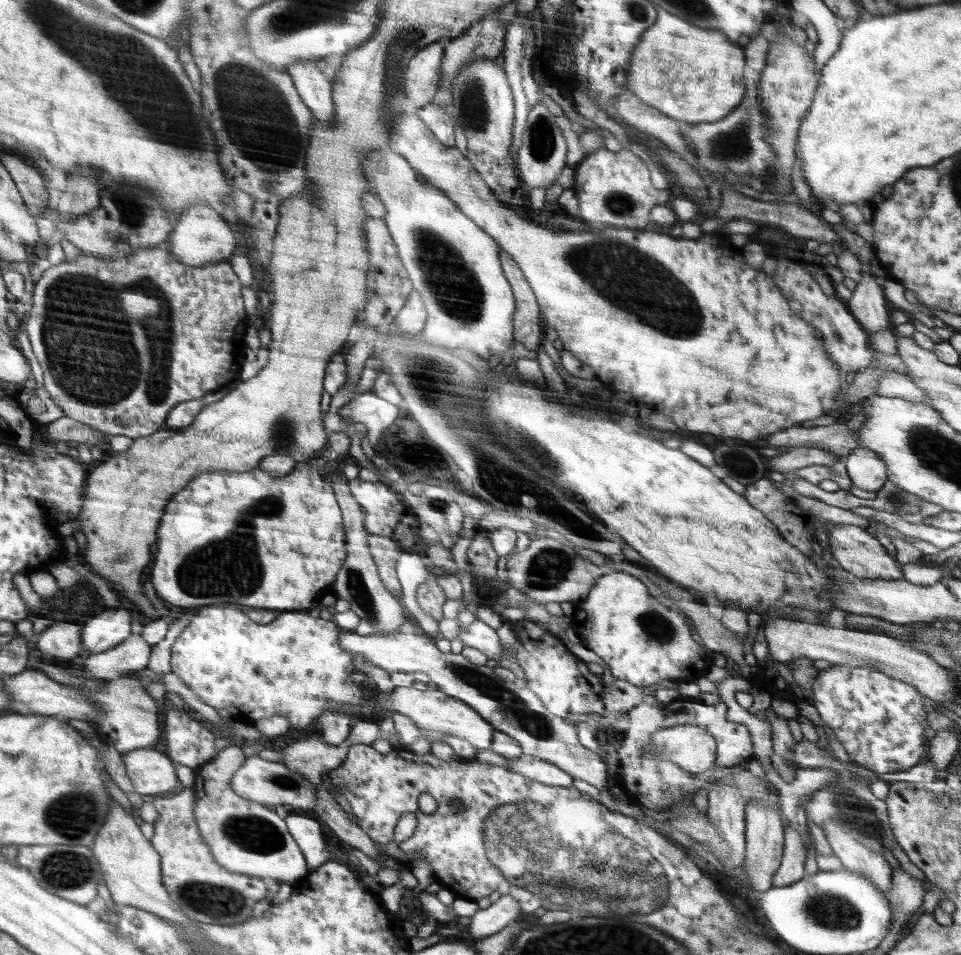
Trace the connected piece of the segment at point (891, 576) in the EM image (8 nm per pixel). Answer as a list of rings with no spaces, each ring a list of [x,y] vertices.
[[[840,524],[829,532],[830,549],[833,561],[842,569],[860,578],[882,579],[887,581],[903,578],[903,569],[895,560],[888,544],[880,536],[872,536],[865,529],[854,524]]]

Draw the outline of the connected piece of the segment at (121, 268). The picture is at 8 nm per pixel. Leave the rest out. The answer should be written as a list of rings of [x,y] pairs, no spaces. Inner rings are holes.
[[[164,241],[150,249],[140,249],[127,257],[99,259],[90,253],[84,253],[74,262],[64,261],[51,265],[34,285],[33,307],[25,322],[28,340],[43,370],[44,386],[49,397],[61,408],[64,415],[78,420],[110,435],[122,435],[137,439],[148,437],[164,427],[168,412],[181,402],[202,398],[218,386],[229,385],[232,378],[238,376],[238,368],[244,362],[248,350],[245,334],[250,326],[249,316],[244,310],[240,296],[240,280],[232,272],[226,261],[202,266],[192,266],[173,257],[169,244]]]

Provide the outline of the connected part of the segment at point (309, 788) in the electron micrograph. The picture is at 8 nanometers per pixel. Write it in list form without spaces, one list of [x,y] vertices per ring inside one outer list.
[[[251,756],[242,768],[232,778],[232,789],[254,802],[262,804],[290,804],[291,808],[299,810],[317,810],[317,786],[309,782],[297,772],[290,771],[285,764],[264,760],[261,757]]]

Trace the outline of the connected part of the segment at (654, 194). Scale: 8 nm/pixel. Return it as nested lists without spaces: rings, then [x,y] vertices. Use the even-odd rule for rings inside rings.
[[[602,147],[589,154],[572,169],[575,171],[575,183],[572,186],[579,205],[578,216],[592,228],[644,228],[648,224],[650,210],[658,204],[666,204],[668,198],[674,198],[672,189],[662,190],[650,184],[650,172],[640,160],[641,153],[636,150],[613,152]]]

